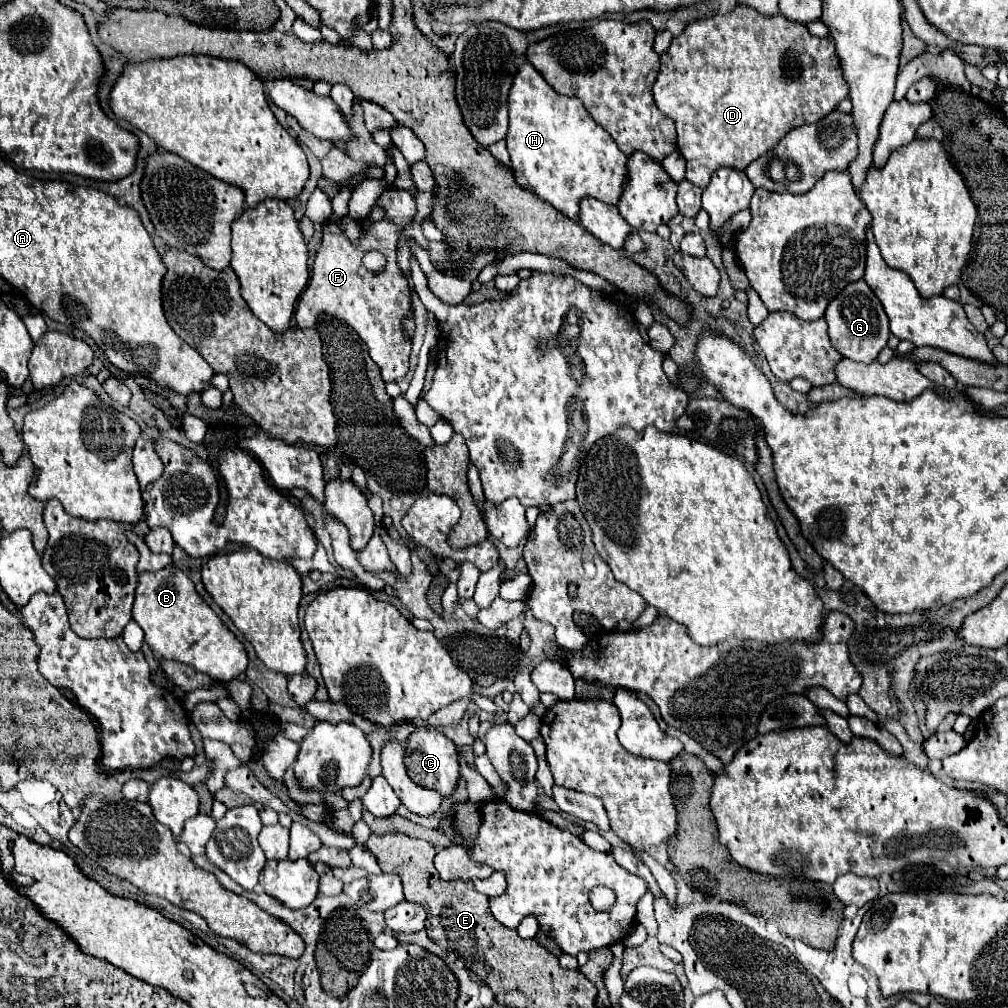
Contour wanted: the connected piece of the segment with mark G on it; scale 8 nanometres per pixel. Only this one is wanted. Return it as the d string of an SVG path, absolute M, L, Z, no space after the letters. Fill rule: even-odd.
M856 280L848 284L828 306L824 314L828 322L828 332L830 332L830 342L832 346L850 360L858 362L874 362L880 350L886 346L890 338L890 328L888 328L888 316L876 298L876 294L870 290L870 286L864 280Z

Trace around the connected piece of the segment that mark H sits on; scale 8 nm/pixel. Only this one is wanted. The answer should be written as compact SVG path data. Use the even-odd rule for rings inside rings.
M528 62L520 64L516 70L516 78L512 80L510 96L508 96L508 116L510 130L506 136L508 152L510 152L510 170L516 178L516 184L524 190L536 194L540 200L552 204L558 212L568 216L570 220L580 220L580 202L584 198L596 198L606 204L618 204L624 182L628 180L628 156L620 152L612 136L596 124L596 120L586 112L582 102L574 96L558 94Z

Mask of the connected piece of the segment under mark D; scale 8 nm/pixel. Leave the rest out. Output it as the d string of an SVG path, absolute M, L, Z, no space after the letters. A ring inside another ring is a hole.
M738 6L726 14L714 14L712 18L706 18L706 20L698 20L698 22L692 22L686 26L686 30L672 40L670 48L660 56L660 72L658 72L658 82L654 82L652 86L652 92L654 92L654 102L656 106L660 108L662 114L666 114L668 118L674 120L676 124L676 132L678 132L678 152L684 156L686 160L686 180L700 186L700 188L706 188L708 182L710 182L712 172L722 168L722 166L728 166L728 168L734 168L734 170L746 170L746 166L764 156L766 152L774 150L778 146L778 142L788 134L788 130L796 128L796 126L802 126L802 124L814 124L818 120L822 120L826 114L834 112L838 102L844 100L848 96L848 82L842 74L842 68L838 62L830 62L830 60L838 60L836 56L836 46L832 42L832 38L818 38L818 36L812 36L808 32L806 26L800 26L800 24L794 24L794 22L788 22L784 16L774 16L774 18L768 18L768 16L762 16L758 10L750 8L750 6Z

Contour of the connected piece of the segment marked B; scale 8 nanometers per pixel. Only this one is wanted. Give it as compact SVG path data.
M172 564L158 572L142 572L138 576L132 618L144 630L148 646L164 660L190 664L210 678L220 678L220 682L230 682L246 672L248 654L244 644L202 600L192 580Z

